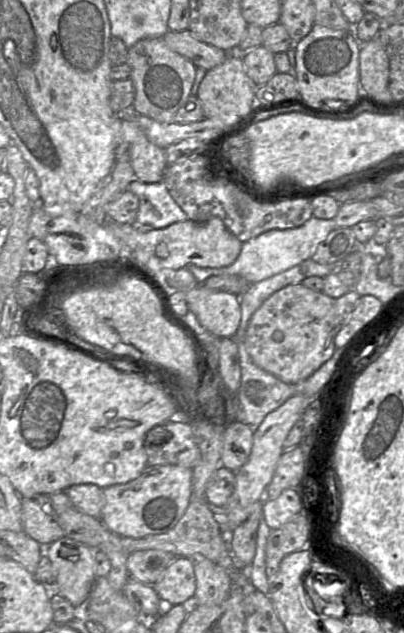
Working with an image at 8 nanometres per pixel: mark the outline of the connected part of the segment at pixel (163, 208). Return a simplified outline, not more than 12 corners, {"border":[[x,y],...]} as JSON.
{"border":[[133,180],[136,221],[162,229],[188,219],[163,181]]}

